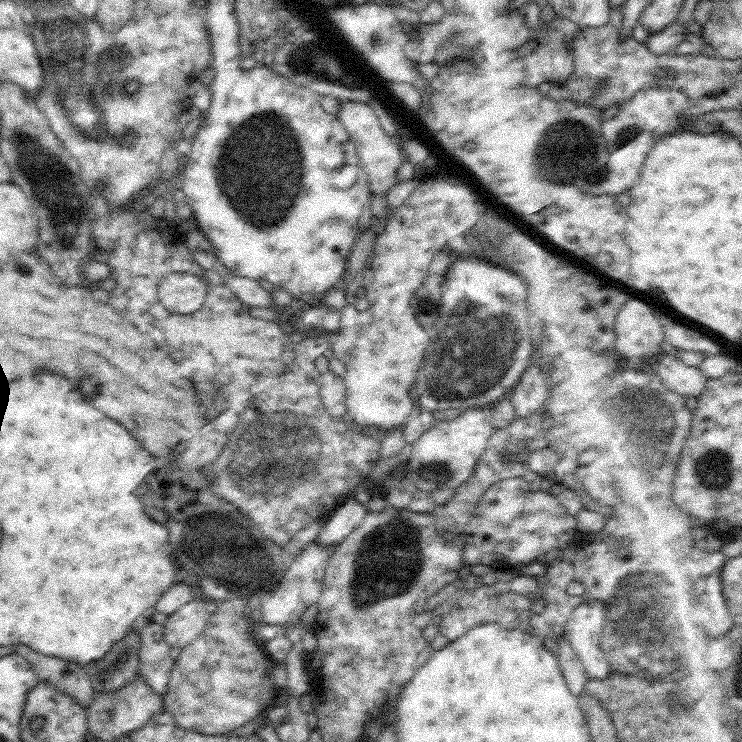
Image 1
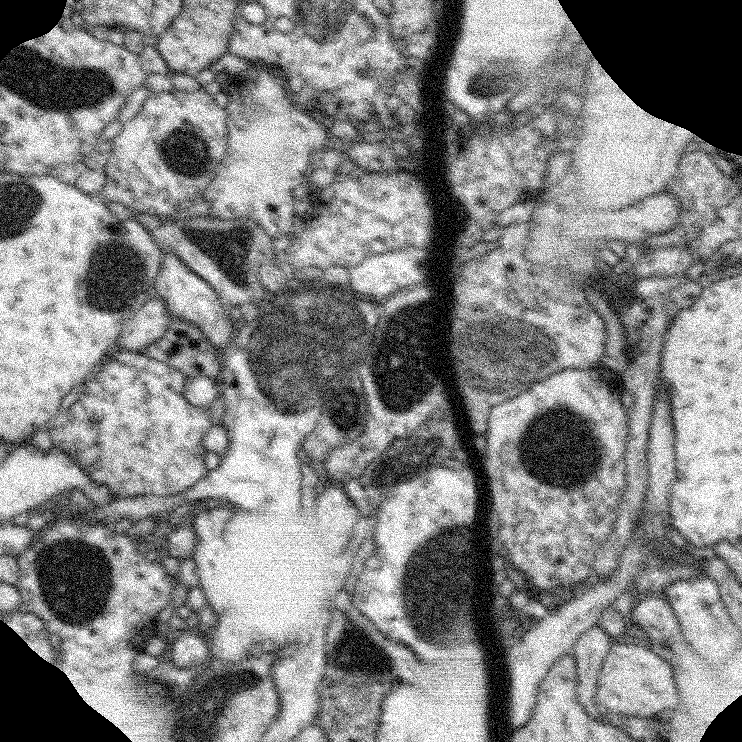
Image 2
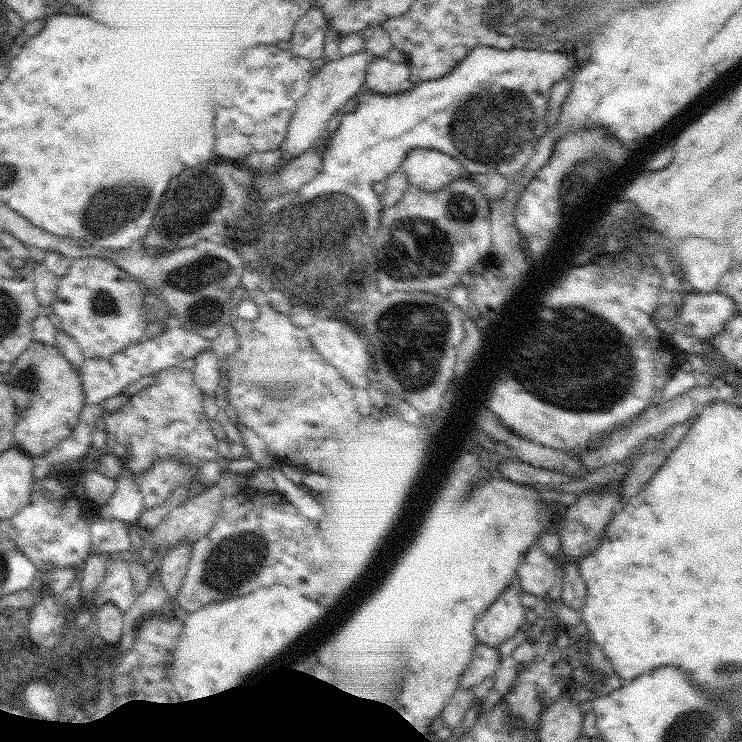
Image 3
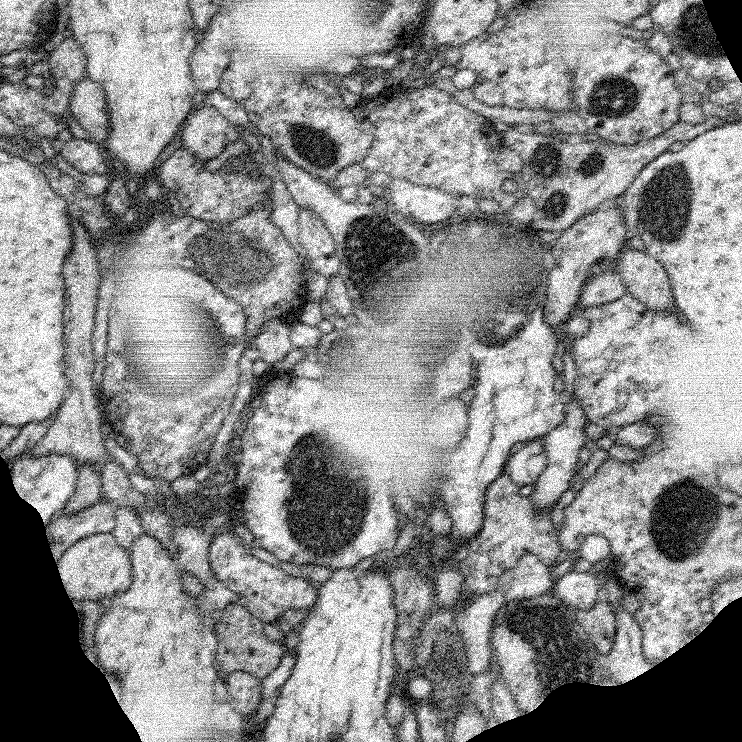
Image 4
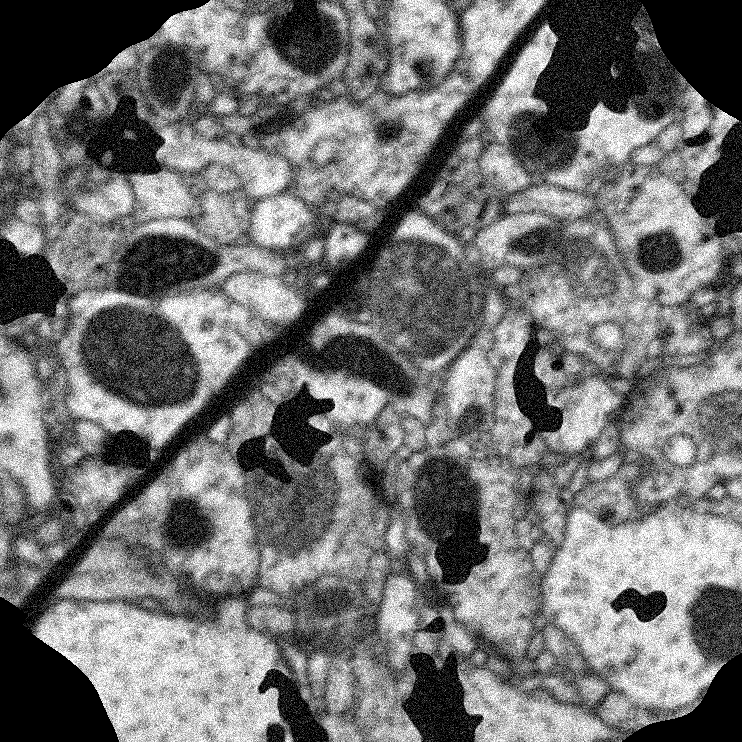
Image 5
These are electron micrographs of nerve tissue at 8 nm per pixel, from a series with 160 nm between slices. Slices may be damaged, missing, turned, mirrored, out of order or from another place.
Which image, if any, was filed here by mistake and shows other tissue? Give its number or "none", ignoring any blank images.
none

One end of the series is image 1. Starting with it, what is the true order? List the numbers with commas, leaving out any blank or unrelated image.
1, 5, 2, 4, 3

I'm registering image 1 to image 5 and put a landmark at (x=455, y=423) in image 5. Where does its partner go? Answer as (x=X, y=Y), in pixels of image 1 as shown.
(x=426, y=459)

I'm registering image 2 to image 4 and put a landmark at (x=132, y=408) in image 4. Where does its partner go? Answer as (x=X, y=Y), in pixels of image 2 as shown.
(x=596, y=507)

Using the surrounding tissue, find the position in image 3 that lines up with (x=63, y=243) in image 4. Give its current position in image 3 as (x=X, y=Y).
(x=613, y=518)

